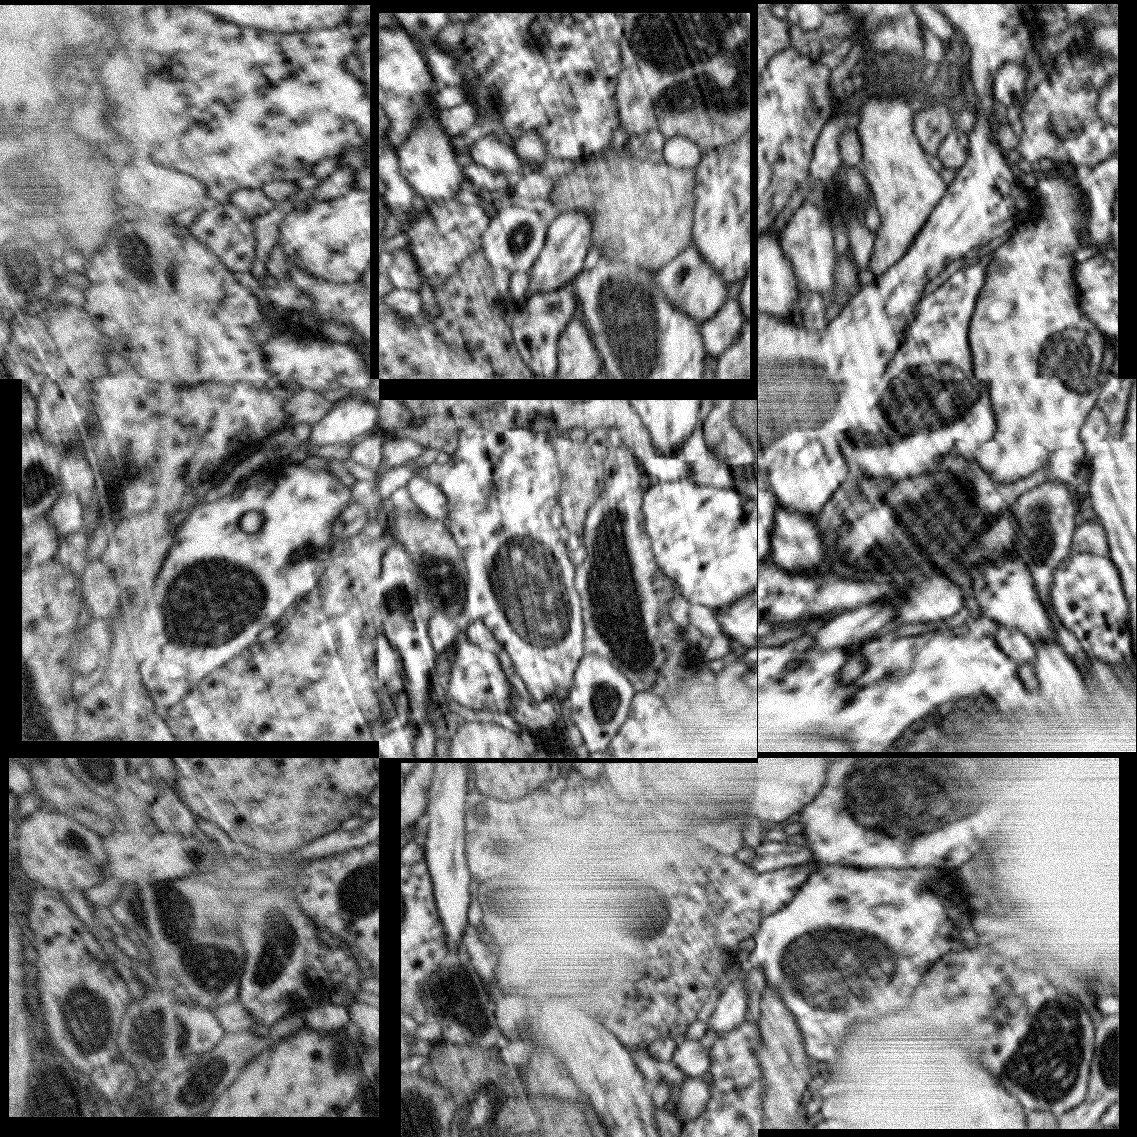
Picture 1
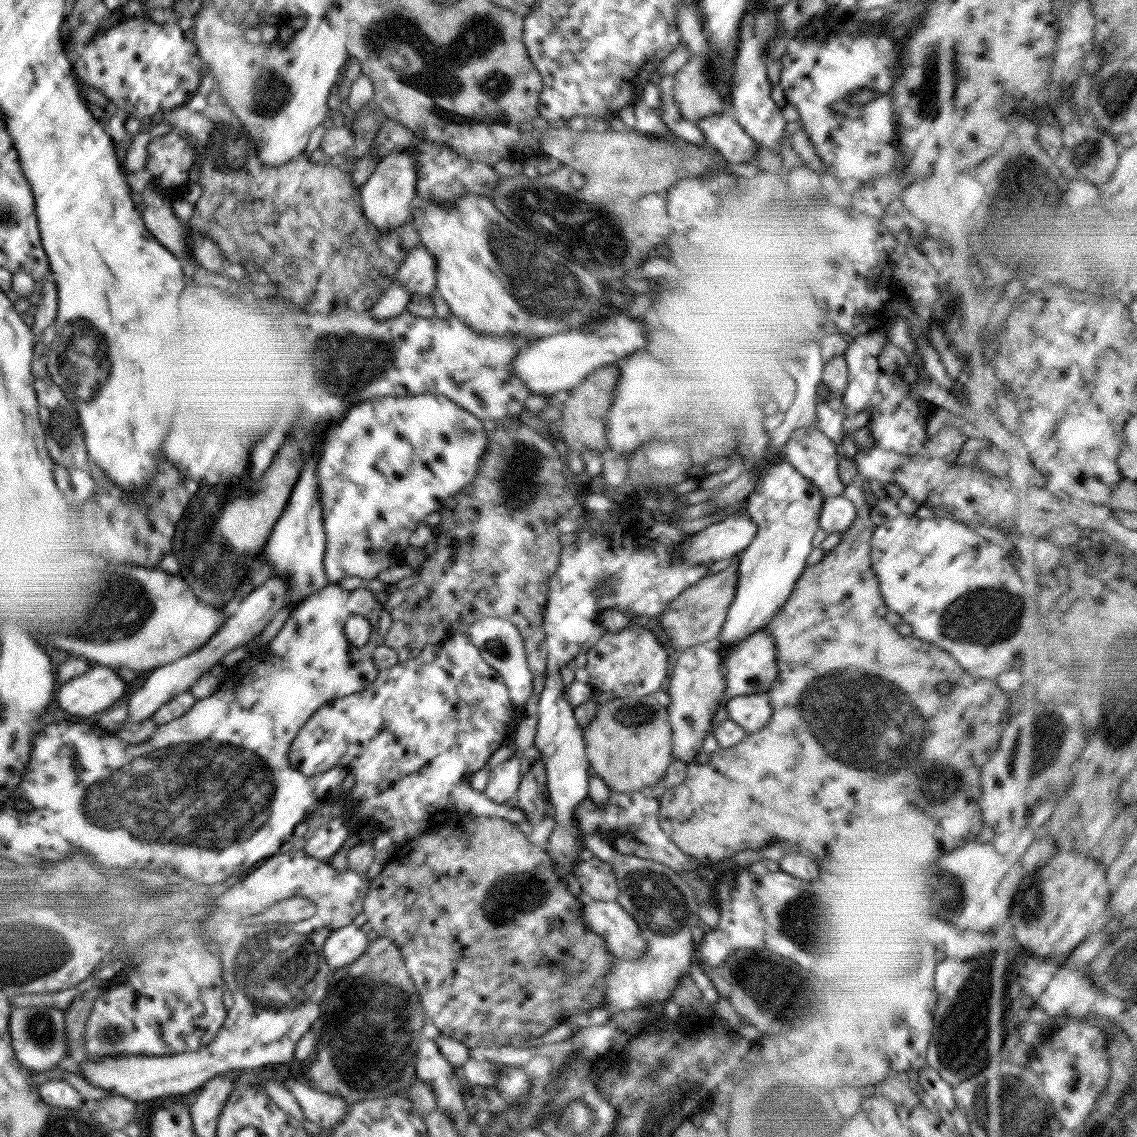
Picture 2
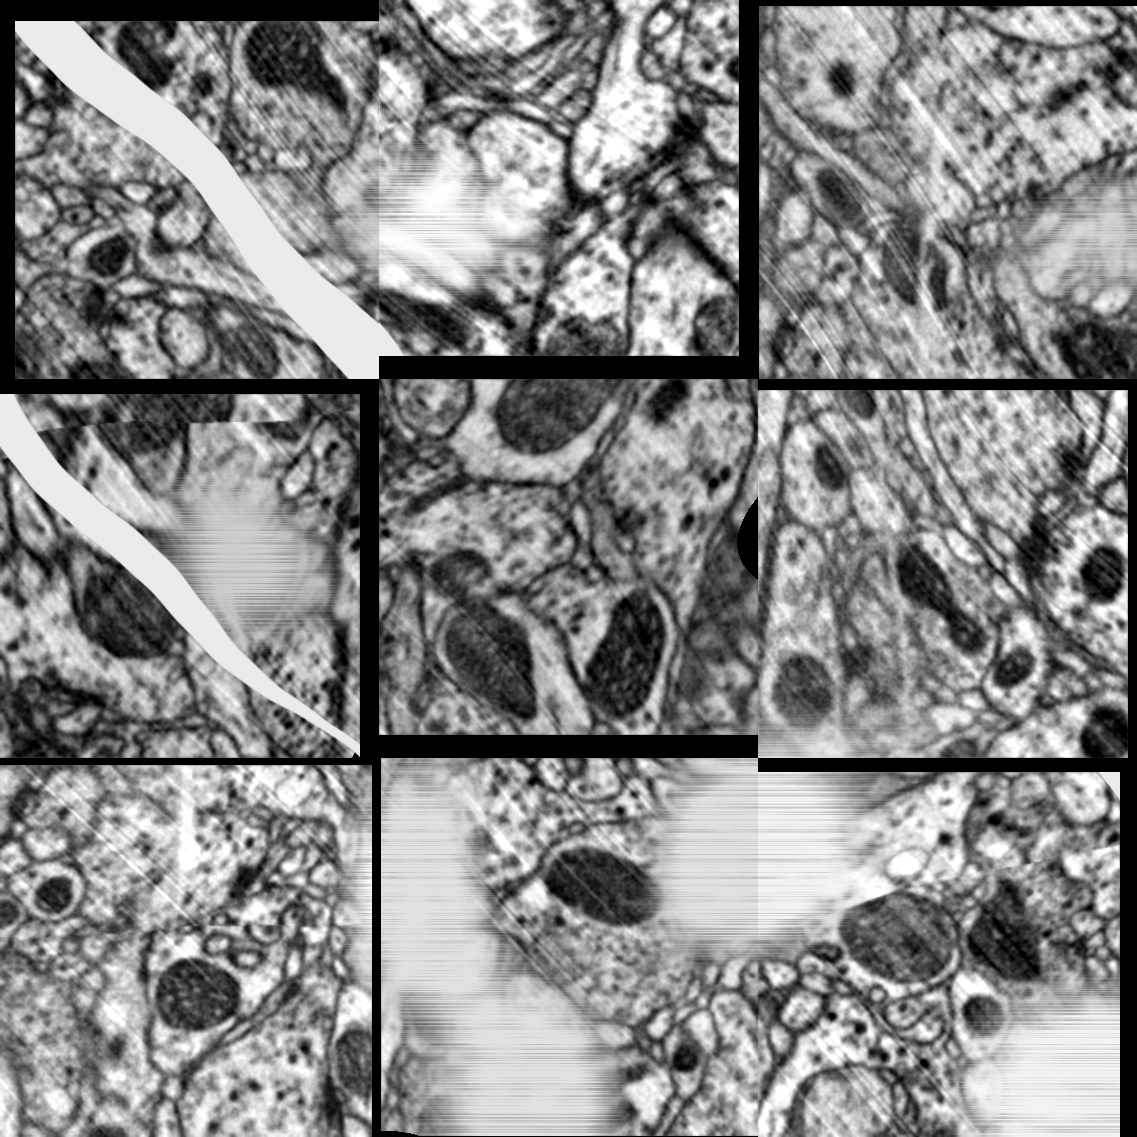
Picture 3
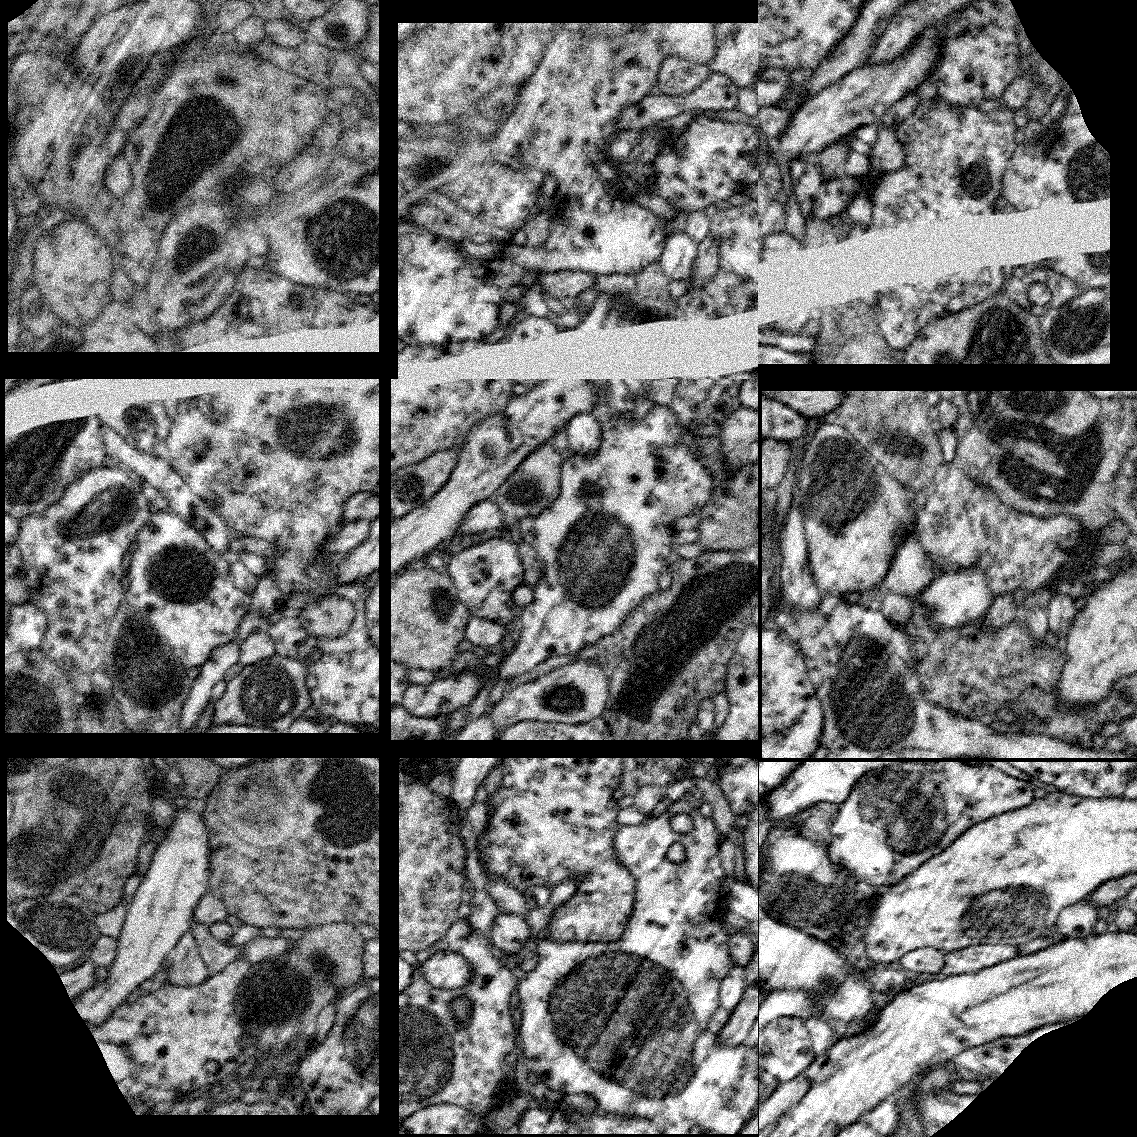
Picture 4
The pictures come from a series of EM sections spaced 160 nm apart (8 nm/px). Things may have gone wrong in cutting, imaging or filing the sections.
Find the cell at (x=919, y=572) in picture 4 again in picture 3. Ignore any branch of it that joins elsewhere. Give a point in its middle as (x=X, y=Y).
(x=180, y=267)

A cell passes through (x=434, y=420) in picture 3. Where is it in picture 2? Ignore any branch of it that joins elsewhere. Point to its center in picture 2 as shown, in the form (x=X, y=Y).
(x=424, y=729)

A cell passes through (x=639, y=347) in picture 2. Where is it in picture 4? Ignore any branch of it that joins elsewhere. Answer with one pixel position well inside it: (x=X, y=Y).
(x=798, y=589)

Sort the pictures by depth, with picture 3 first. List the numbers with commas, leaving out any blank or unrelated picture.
3, 1, 4, 2

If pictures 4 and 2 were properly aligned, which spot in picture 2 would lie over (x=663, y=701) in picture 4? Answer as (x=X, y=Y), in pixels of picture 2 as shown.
(x=454, y=570)

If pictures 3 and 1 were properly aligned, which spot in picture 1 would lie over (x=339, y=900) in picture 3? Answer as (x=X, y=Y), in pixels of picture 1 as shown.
(x=370, y=488)

